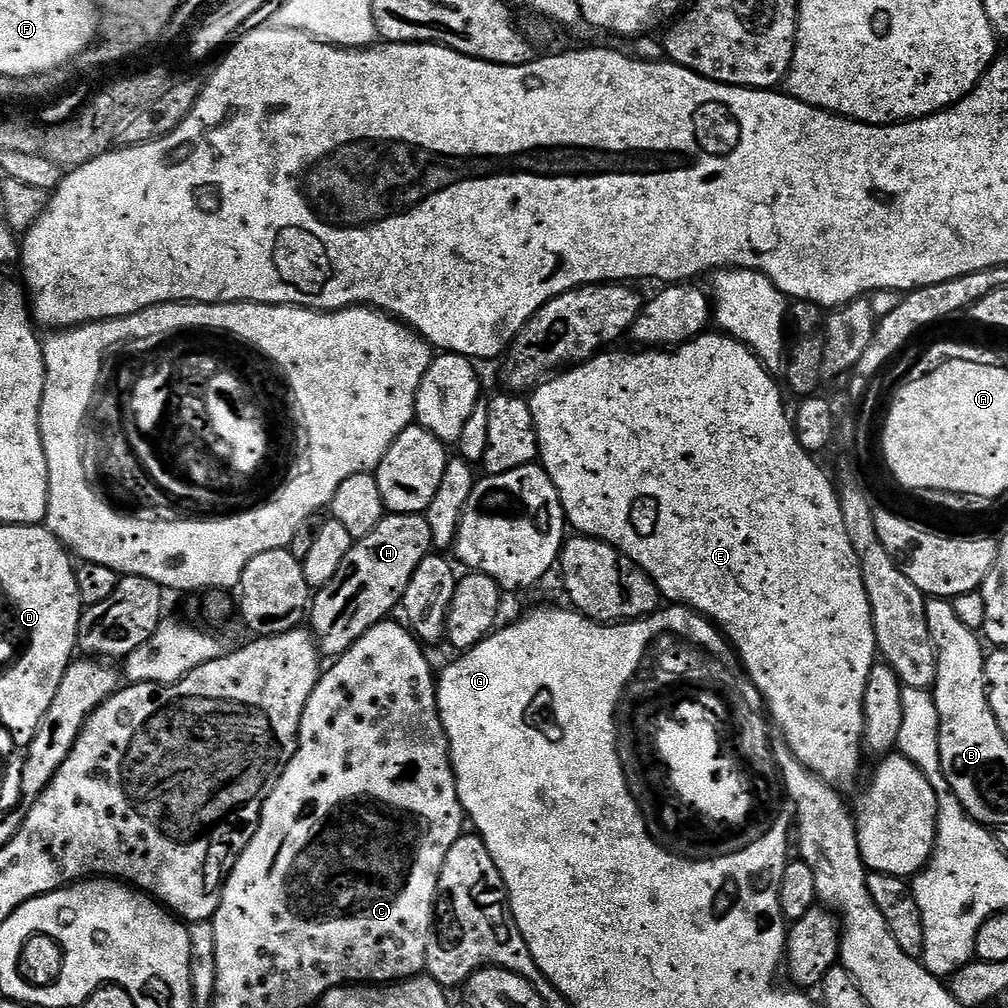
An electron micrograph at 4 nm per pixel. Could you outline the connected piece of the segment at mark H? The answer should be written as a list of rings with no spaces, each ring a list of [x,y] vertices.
[[[388,514],[378,522],[378,526],[366,538],[353,543],[350,554],[342,558],[342,566],[338,566],[338,574],[326,582],[326,586],[315,589],[310,600],[310,631],[318,645],[321,657],[338,658],[348,652],[362,634],[366,634],[376,624],[387,621],[392,611],[406,594],[406,586],[410,586],[410,578],[414,570],[418,570],[418,562],[422,562],[433,551],[430,538],[430,522],[424,514]]]

